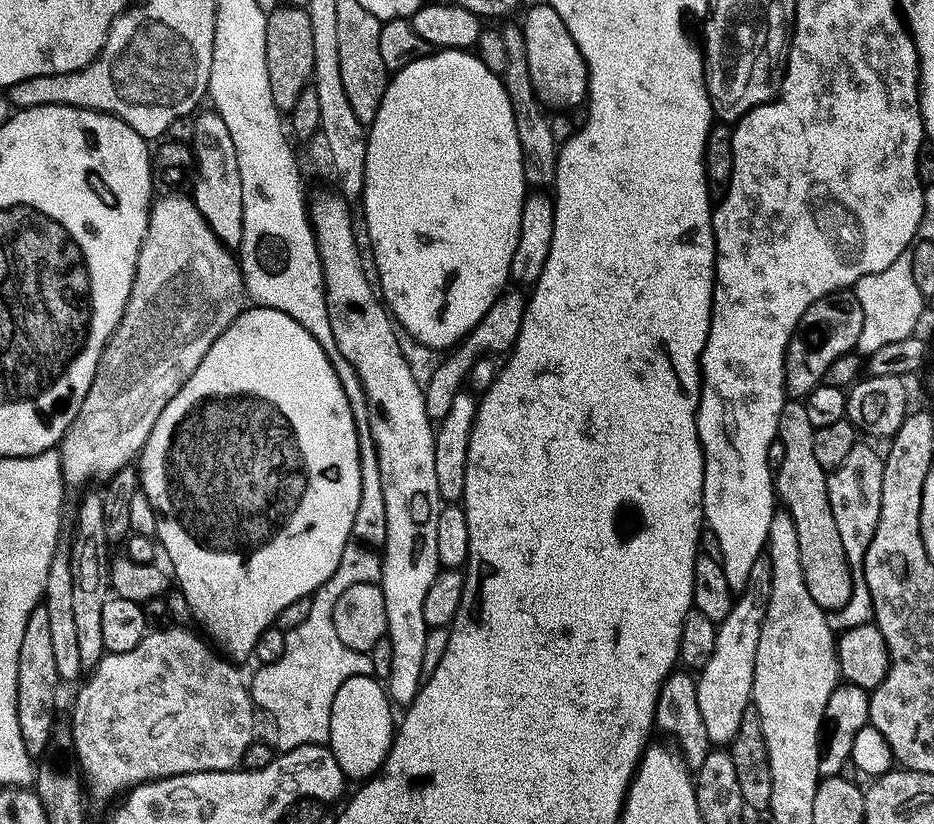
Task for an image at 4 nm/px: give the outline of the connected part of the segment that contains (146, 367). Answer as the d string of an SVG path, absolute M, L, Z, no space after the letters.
M184 194L157 199L147 217L148 233L140 247L130 302L100 360L94 386L59 445L69 489L80 484L72 469L76 452L84 456L96 452L92 476L102 482L137 463L162 410L202 366L210 346L246 310L244 269L239 259L199 212L193 197L180 195Z

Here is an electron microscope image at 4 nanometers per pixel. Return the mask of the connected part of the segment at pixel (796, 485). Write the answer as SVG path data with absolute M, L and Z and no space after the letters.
M789 402L784 405L780 415L779 443L784 443L784 461L779 461L778 475L774 483L779 499L784 500L792 513L796 525L798 526L798 542L802 550L802 570L806 574L806 586L818 602L818 606L829 614L840 612L846 618L854 610L856 602L862 602L865 598L874 594L873 585L866 578L864 565L856 559L854 552L846 550L846 542L842 542L842 534L838 532L838 522L834 522L834 510L830 506L830 494L828 493L829 473L824 472L822 466L814 456L814 442L817 429L810 422L807 403Z

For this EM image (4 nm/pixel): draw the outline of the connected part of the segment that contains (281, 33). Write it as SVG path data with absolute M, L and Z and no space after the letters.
M280 7L268 16L266 54L268 91L274 98L276 109L282 114L291 114L305 88L311 85L315 70L314 35L312 20L307 9Z

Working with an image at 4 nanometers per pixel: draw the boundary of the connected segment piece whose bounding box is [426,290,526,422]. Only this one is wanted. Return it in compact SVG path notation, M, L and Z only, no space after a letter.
M505 291L500 301L490 310L490 314L486 314L483 322L449 355L453 356L433 374L432 381L426 384L428 413L434 422L441 422L450 414L456 396L465 387L463 386L464 379L479 366L483 356L502 355L501 357L503 357L505 354L511 353L512 349L516 347L526 311L526 296L525 293L523 296L520 292L512 291Z

